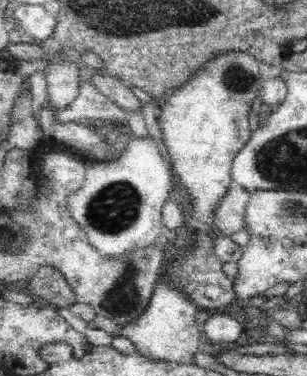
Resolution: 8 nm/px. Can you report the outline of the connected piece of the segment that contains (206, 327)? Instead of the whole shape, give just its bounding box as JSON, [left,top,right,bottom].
[203,310,245,345]

